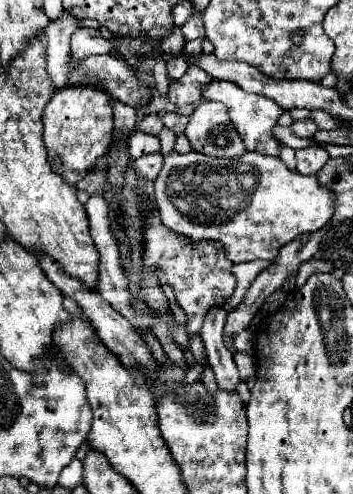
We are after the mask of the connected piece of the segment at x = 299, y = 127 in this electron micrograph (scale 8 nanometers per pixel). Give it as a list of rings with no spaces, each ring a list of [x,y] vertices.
[[[305,119],[305,121],[295,121],[291,129],[295,131],[295,135],[297,135],[297,137],[307,137],[307,139],[311,139],[311,137],[315,135],[315,131],[319,131],[319,127],[317,127],[311,119]]]

